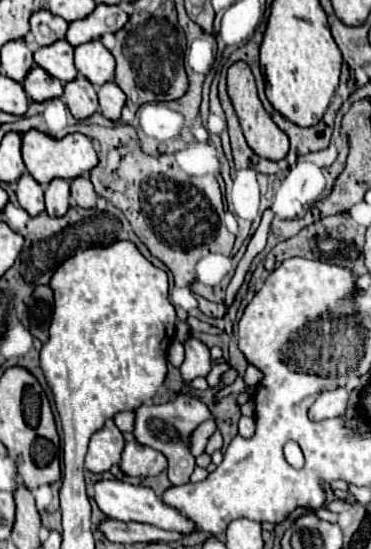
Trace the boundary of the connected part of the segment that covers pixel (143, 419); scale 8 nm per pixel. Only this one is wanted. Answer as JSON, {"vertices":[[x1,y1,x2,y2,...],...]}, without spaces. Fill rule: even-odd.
{"vertices":[[179,395,175,401,169,401,165,405,141,405,137,409,133,409,135,413,135,425,133,425,133,435,141,445,153,447,157,451,161,451,167,461,167,473,169,473,169,481,173,485,183,485,189,481,189,475,195,469,195,457,189,453,189,433,203,421,212,418,208,407,193,397,187,395]]}

